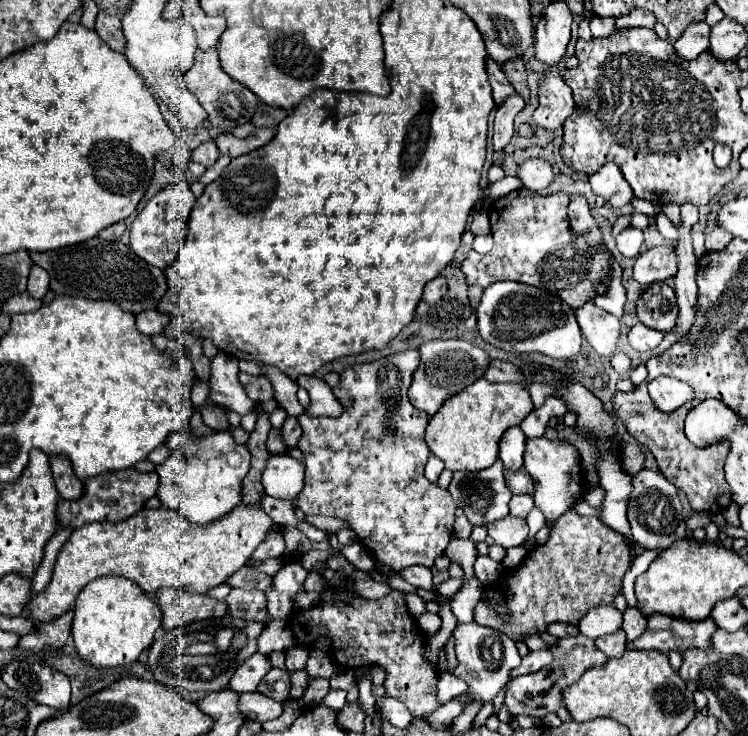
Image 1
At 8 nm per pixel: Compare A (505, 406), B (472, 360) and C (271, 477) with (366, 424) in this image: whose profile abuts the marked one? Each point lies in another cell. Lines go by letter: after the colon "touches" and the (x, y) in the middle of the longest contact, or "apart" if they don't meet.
A: touches (424, 436)
B: touches (410, 386)
C: touches (303, 481)

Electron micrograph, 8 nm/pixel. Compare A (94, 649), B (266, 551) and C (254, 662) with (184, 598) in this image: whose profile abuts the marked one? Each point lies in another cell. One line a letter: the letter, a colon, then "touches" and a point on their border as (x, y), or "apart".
A: touches (159, 608)
B: apart
C: apart

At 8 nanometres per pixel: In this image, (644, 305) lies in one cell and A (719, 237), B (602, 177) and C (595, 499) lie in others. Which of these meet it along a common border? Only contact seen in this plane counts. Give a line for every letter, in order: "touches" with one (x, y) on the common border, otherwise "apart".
A: apart
B: apart
C: apart

